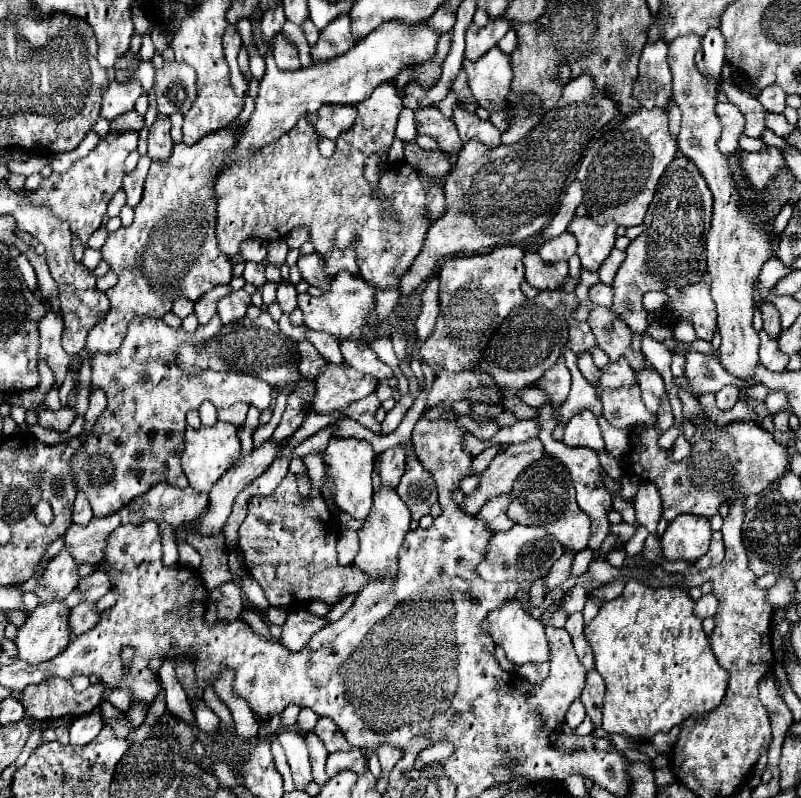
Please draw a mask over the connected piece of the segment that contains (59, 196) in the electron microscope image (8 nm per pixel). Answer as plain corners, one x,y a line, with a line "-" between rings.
136,131
108,133
104,139
98,141
98,145
90,151
88,157
76,161
66,173
52,173
50,177
46,177
40,183
40,187
34,195
34,201
46,203
62,221
68,221
72,233
80,239
82,247
88,247
90,235
102,223
108,201
122,187
124,159
136,147
138,147
138,133

